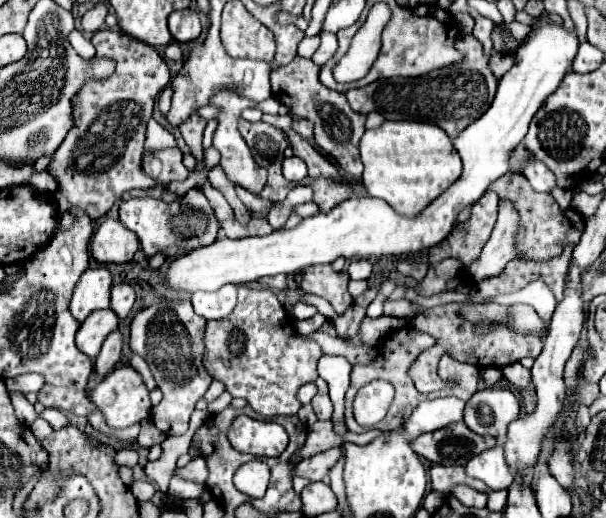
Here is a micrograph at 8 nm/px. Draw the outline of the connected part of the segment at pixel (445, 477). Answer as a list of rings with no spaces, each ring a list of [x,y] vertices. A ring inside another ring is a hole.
[[[433,465],[429,469],[429,475],[431,475],[431,487],[435,491],[443,491],[447,493],[451,487],[455,485],[469,485],[477,491],[483,491],[487,493],[487,485],[483,481],[477,481],[477,479],[471,479],[465,475],[465,467],[461,465],[453,465],[453,467],[445,467],[445,465]]]

